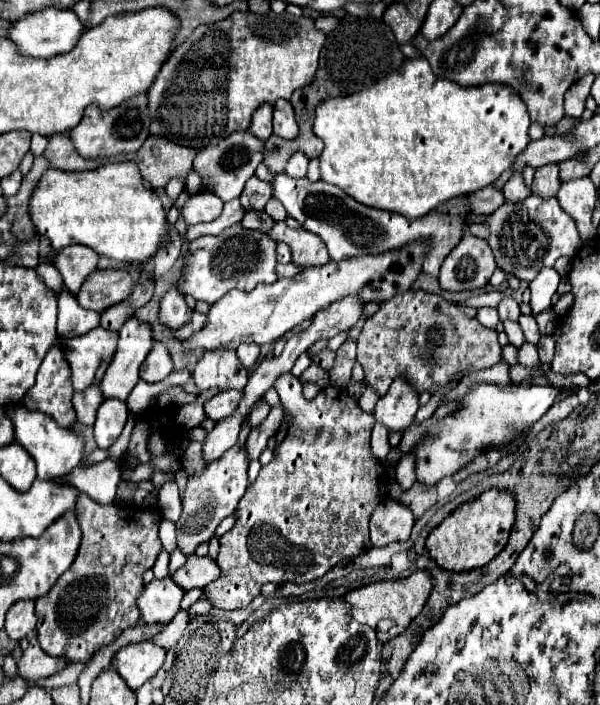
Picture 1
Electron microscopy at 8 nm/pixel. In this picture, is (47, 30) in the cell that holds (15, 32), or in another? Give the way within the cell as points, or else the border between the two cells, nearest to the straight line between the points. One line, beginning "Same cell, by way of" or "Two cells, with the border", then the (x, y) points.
Same cell, by way of (32, 33)

